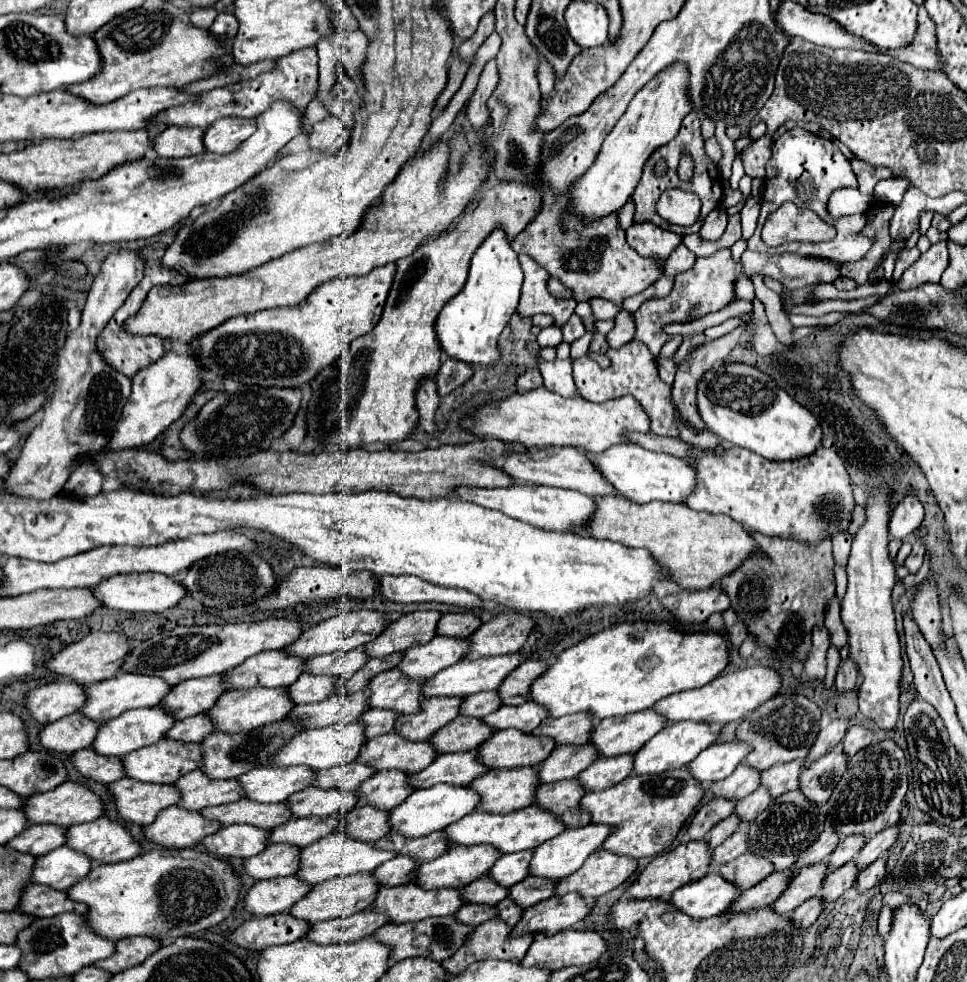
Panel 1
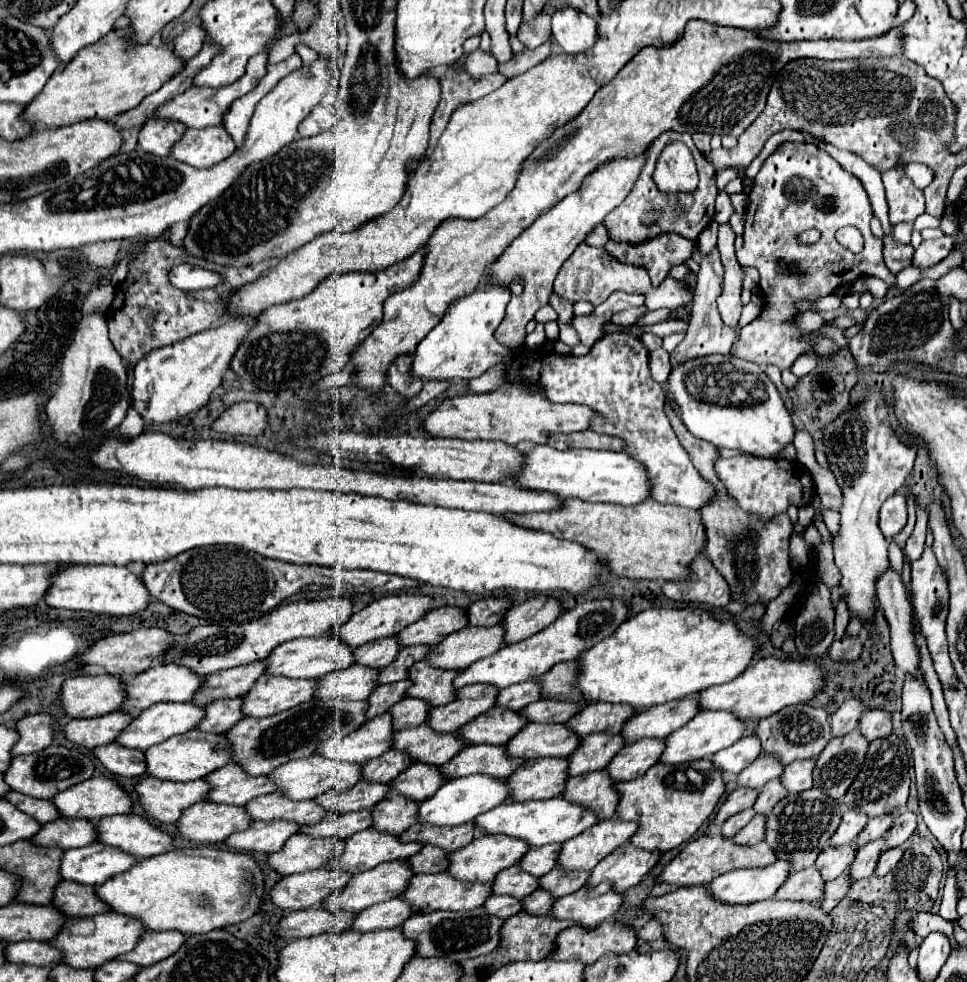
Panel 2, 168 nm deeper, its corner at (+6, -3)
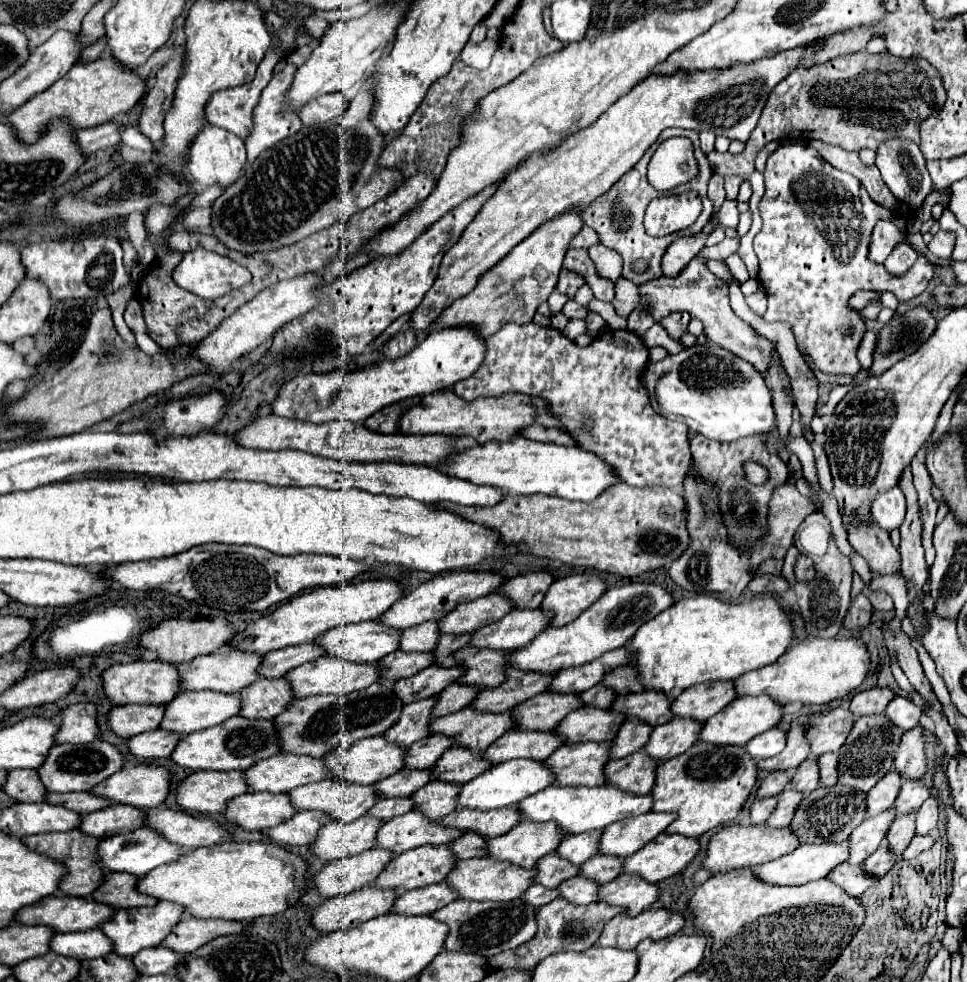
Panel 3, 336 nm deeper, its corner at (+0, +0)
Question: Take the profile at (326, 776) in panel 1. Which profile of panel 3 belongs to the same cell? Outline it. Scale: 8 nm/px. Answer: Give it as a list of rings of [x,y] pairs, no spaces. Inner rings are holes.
[[[428,736],[416,744],[410,744],[406,748],[406,768],[428,768],[432,762],[436,762],[446,748],[450,748],[450,738],[440,736]]]

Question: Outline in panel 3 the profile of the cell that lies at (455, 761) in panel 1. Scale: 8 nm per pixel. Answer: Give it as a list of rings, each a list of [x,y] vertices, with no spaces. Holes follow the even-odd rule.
[[[512,728],[512,732],[506,732],[504,736],[500,736],[500,740],[496,740],[496,744],[488,746],[482,752],[482,758],[490,760],[492,766],[512,758],[546,760],[560,744],[562,740],[556,738],[552,732],[532,732]]]

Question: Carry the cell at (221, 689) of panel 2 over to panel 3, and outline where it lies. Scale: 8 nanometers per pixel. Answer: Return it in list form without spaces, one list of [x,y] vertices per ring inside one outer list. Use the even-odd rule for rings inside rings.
[[[298,644],[268,652],[264,656],[264,664],[260,664],[260,678],[282,678],[290,668],[296,668],[320,656],[322,650],[316,644]]]

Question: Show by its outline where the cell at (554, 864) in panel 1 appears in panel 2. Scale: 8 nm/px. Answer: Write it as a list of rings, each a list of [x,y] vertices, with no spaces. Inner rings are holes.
[[[620,819],[600,821],[598,825],[562,845],[558,867],[566,867],[566,871],[590,871],[614,849],[628,843],[636,831],[638,823]]]

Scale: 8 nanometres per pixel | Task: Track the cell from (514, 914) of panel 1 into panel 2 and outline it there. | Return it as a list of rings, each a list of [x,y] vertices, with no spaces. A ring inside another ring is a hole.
[[[542,889],[534,891],[528,897],[524,897],[524,909],[530,911],[530,913],[534,913],[534,915],[540,915],[540,913],[548,915],[554,903],[556,903],[556,897],[552,897],[552,893],[542,891]]]

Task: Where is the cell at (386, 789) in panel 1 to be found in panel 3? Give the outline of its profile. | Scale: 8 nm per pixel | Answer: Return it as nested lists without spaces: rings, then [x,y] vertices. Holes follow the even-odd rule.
[[[450,746],[432,766],[432,778],[462,786],[488,768],[490,764],[482,760],[480,754],[472,754],[462,746]]]

